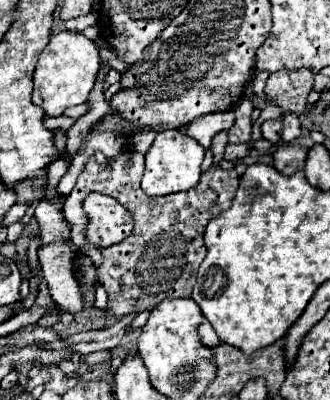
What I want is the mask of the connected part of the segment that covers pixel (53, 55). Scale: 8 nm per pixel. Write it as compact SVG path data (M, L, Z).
M60 32L54 34L48 48L38 58L38 66L34 72L34 92L32 102L46 110L48 116L62 116L62 112L70 106L84 104L94 88L96 74L100 68L98 46L78 32Z

